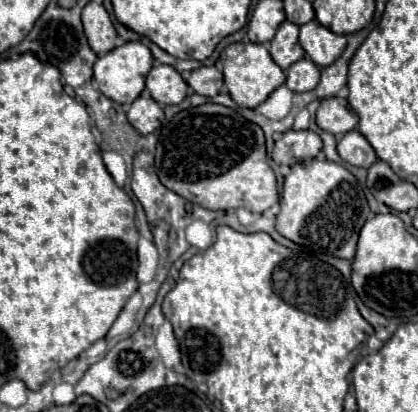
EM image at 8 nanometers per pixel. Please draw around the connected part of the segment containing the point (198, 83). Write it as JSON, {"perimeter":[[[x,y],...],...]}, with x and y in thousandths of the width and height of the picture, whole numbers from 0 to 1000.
{"perimeter":[[[476,163],[447,187],[452,211],[490,235],[514,235],[533,206],[533,177],[519,163]]]}

